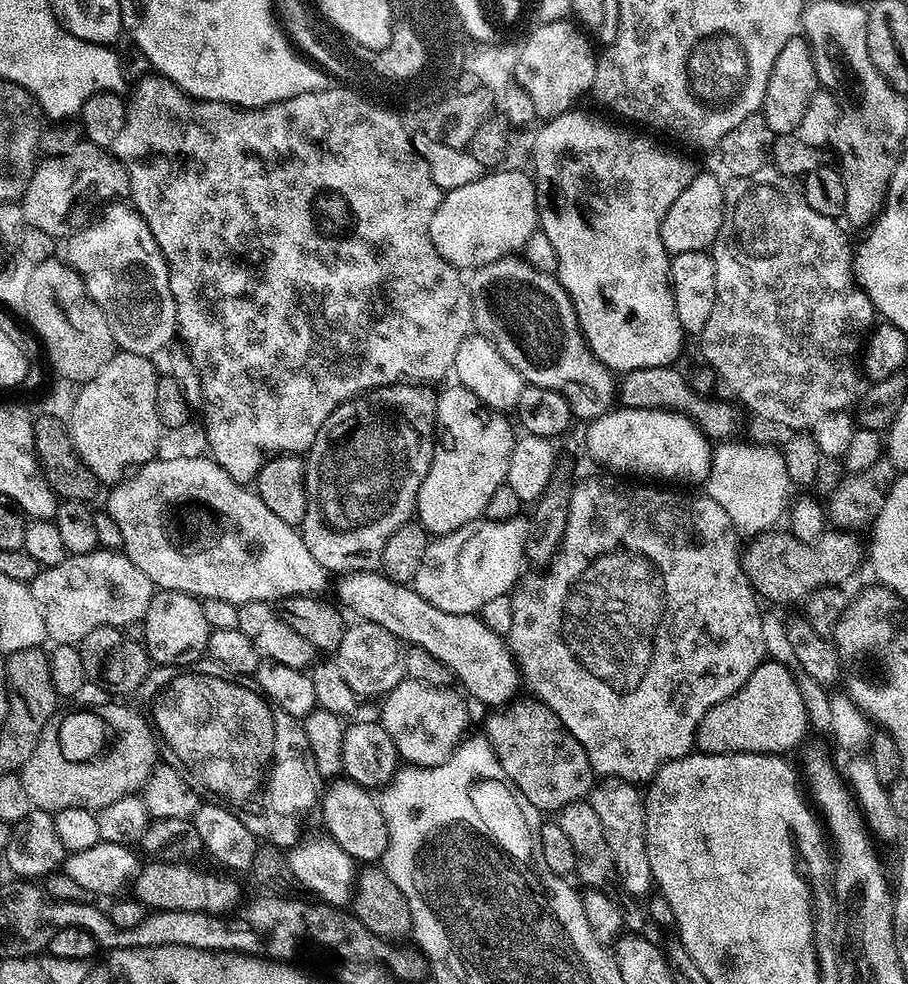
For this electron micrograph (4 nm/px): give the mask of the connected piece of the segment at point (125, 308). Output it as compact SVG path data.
M124 202L112 207L97 224L67 237L66 260L79 270L88 293L106 314L117 349L152 358L155 352L163 353L177 335L168 263L140 213Z

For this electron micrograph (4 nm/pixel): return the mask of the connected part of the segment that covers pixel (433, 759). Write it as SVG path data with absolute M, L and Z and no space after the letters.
M406 678L382 697L384 705L380 708L378 723L390 734L390 742L394 742L396 753L405 765L413 768L442 766L457 744L465 739L469 731L468 708L464 705L465 697L459 691L452 691L451 687L436 687Z

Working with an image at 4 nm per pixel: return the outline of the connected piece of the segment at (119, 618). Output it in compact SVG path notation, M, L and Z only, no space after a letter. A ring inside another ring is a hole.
M97 550L81 556L67 556L58 566L41 568L31 582L34 601L38 604L45 619L45 628L48 631L47 639L56 644L79 645L90 630L98 630L98 626L127 629L130 622L143 621L146 610L150 606L154 595L154 586L134 562L120 550Z

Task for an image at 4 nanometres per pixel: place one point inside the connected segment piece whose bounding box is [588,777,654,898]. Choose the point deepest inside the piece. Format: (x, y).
(620, 805)

